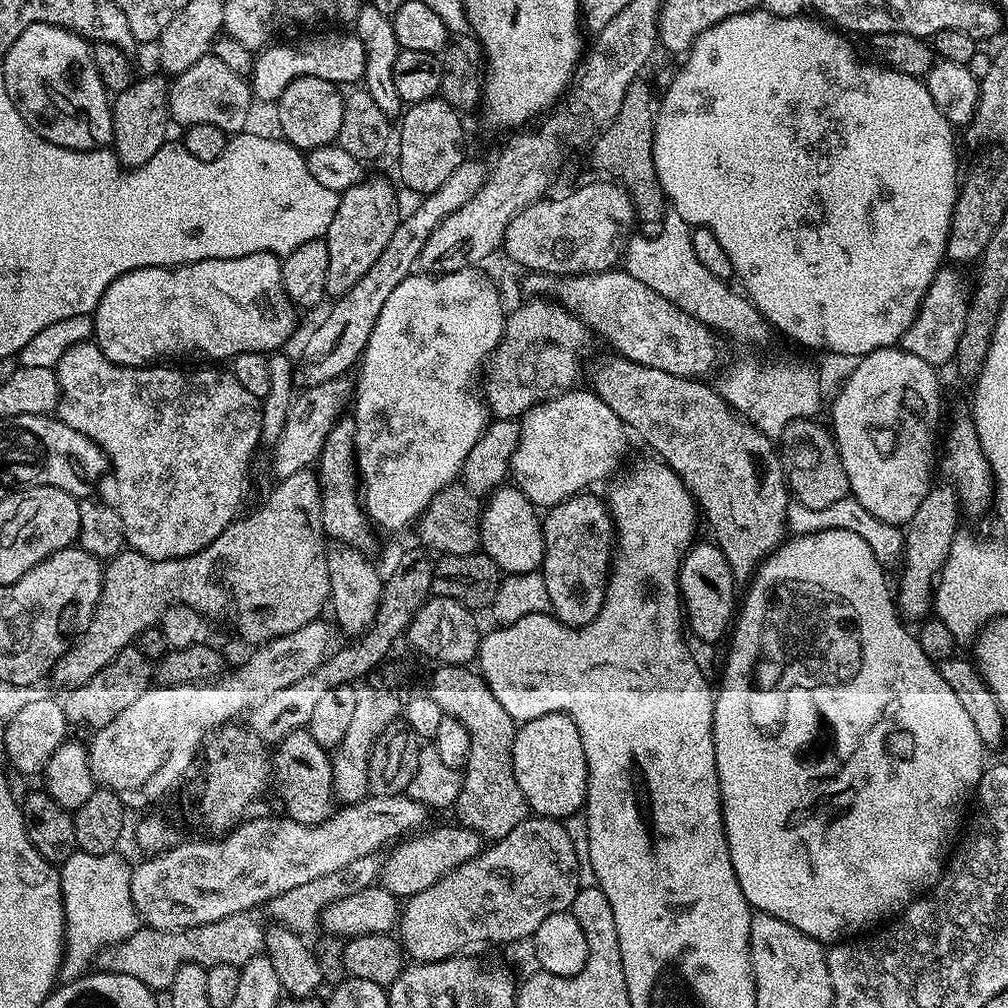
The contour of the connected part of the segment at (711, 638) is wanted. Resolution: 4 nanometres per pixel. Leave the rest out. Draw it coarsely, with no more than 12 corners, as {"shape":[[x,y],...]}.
{"shape":[[693,543],[680,563],[691,635],[725,639],[738,585],[719,543]]}

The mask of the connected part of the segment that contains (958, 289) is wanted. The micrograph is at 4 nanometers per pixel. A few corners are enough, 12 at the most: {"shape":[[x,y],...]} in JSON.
{"shape":[[941,267],[899,347],[935,368],[955,359],[970,288]]}

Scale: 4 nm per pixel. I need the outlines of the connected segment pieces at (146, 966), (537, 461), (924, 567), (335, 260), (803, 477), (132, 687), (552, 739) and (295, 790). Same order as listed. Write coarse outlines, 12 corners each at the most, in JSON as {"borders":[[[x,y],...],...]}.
{"borders":[[[247,912],[142,926],[94,964],[153,990],[184,964],[243,966],[265,951]],[[595,392],[519,417],[515,487],[553,508],[615,477],[630,432]],[[951,483],[929,488],[905,529],[894,596],[907,620],[933,609],[960,530]],[[362,178],[328,227],[326,293],[344,296],[402,219],[397,185]],[[815,417],[780,435],[791,497],[810,510],[851,493],[832,429]],[[122,649],[63,693],[69,725],[114,722],[153,684],[153,661]],[[565,712],[517,727],[514,778],[537,816],[588,798],[582,734]],[[307,727],[275,745],[272,776],[294,822],[334,812],[329,749]]]}

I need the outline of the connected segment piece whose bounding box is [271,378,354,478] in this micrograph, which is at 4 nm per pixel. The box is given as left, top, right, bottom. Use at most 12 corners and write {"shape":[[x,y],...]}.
{"shape":[[351,379],[305,388],[271,445],[277,477],[320,458],[354,396]]}

